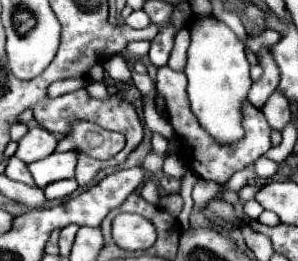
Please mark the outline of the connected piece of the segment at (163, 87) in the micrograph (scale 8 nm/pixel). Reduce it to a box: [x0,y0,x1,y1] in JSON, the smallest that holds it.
[155,65,269,183]

